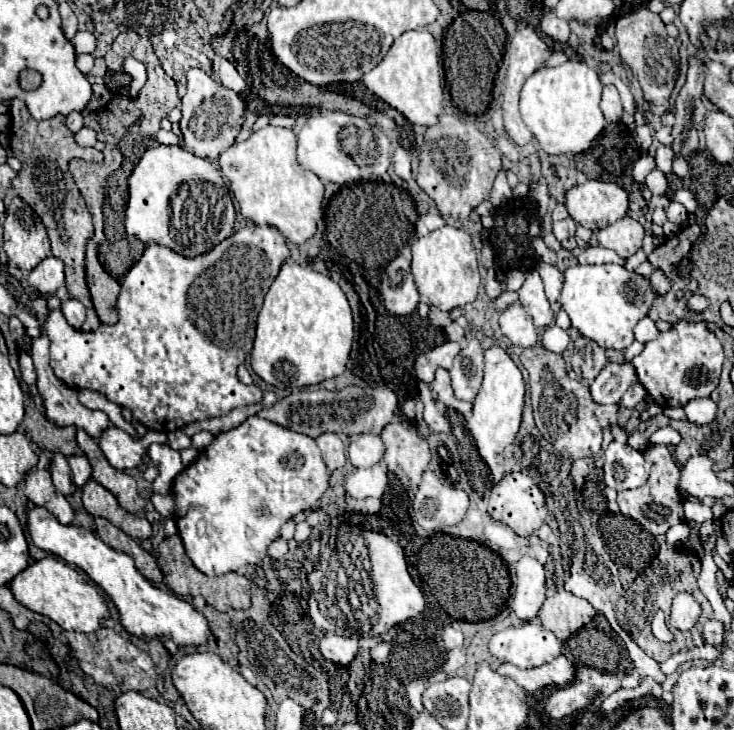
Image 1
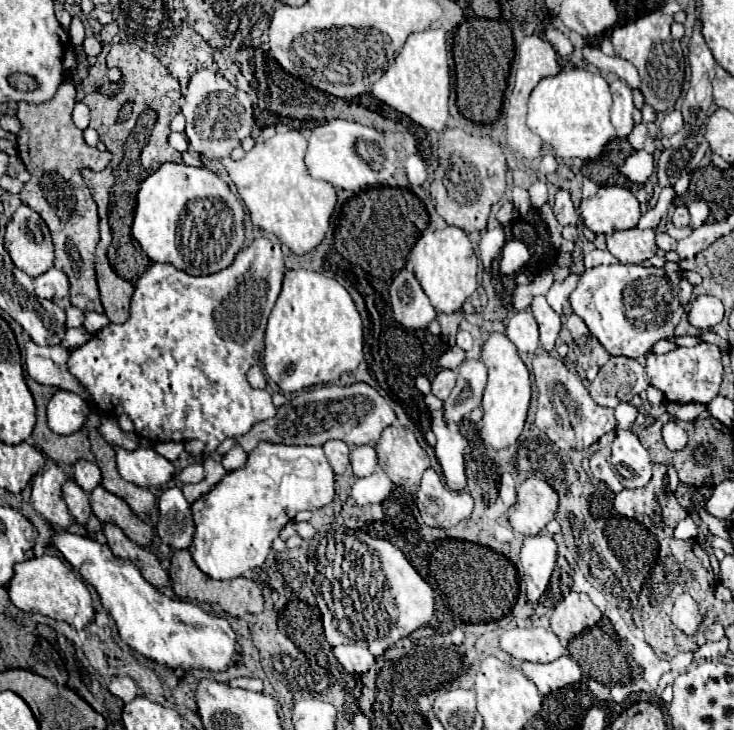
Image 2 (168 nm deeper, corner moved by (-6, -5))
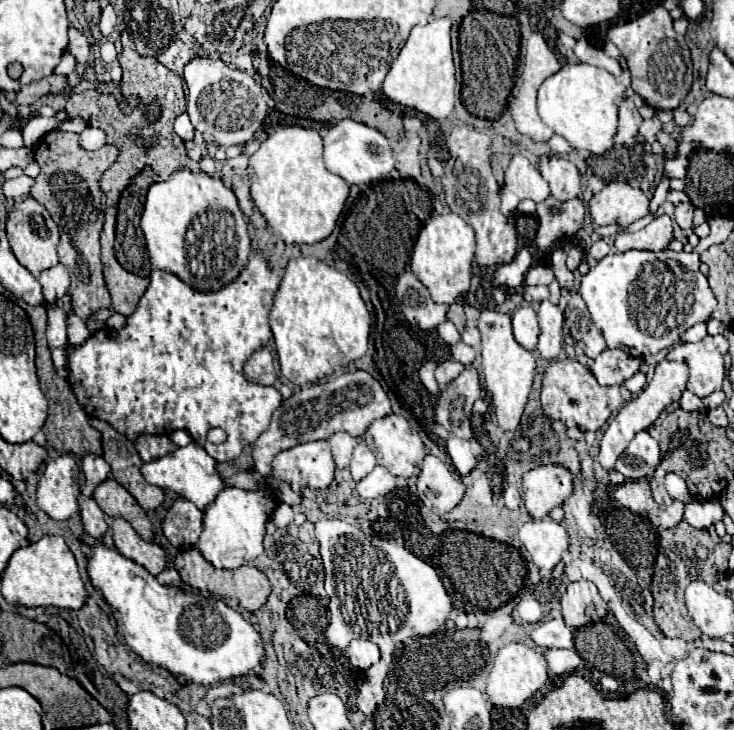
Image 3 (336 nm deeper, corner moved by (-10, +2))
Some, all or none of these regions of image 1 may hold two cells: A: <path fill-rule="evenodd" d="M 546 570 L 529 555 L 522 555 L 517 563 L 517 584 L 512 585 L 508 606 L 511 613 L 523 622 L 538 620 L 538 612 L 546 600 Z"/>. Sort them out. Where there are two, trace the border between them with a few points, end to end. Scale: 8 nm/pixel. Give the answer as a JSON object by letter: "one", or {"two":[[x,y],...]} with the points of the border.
{"A":"one"}

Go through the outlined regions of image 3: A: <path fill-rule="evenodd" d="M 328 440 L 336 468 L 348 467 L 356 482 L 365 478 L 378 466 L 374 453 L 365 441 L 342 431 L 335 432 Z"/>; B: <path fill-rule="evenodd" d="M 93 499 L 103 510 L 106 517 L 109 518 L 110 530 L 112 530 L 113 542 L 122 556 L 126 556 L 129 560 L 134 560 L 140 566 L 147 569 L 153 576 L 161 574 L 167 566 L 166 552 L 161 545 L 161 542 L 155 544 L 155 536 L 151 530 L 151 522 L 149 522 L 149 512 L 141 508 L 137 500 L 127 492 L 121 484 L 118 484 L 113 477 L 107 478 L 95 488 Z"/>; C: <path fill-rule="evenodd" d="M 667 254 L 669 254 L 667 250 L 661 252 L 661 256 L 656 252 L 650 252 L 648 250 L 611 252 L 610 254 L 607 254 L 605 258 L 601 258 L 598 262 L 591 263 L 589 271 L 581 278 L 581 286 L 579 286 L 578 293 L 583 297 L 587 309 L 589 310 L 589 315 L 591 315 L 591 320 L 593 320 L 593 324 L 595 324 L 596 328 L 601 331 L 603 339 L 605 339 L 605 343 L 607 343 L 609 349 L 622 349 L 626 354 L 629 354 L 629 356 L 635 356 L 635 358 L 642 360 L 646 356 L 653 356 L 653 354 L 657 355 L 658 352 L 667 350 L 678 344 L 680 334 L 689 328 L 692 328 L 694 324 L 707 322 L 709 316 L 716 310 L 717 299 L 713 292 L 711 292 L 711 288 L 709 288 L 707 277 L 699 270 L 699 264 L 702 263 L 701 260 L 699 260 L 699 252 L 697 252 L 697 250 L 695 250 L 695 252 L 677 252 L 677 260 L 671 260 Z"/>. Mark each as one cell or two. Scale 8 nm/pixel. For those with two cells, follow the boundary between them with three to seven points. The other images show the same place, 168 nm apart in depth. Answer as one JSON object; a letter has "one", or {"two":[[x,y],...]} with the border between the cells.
{"A":{"two":[[359,440],[352,449],[348,466]]},"B":{"two":[[109,518],[122,517],[145,540],[154,540]]},"C":"one"}

